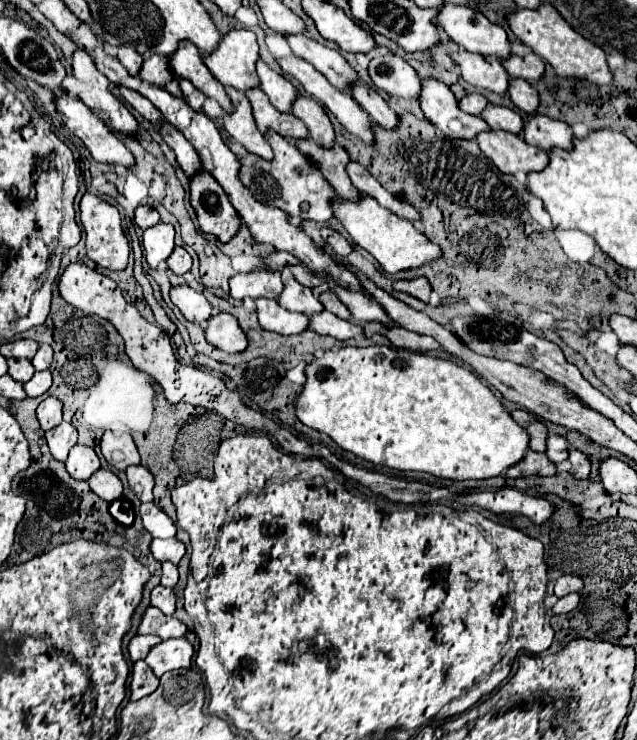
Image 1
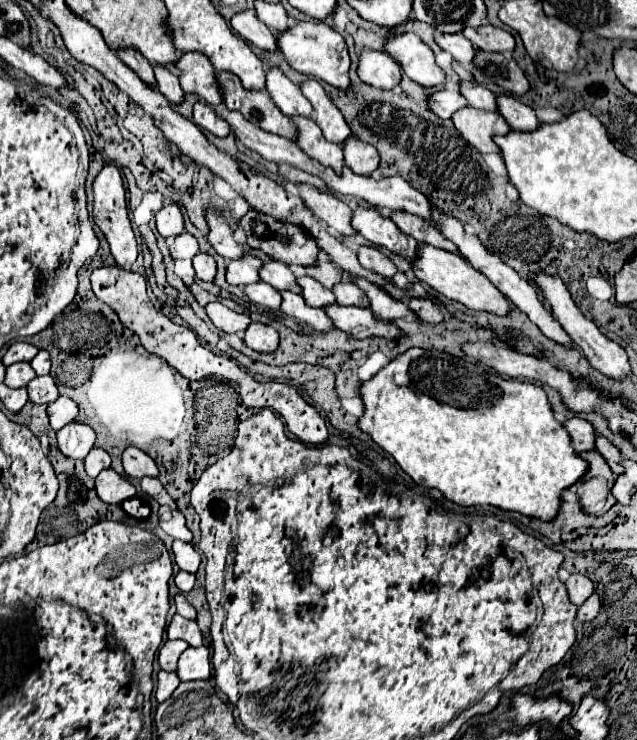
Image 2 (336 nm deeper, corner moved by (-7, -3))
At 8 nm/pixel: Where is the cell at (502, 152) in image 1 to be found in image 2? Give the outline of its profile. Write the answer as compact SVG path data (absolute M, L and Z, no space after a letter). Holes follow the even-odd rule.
M463 107L451 117L455 129L479 151L479 153L499 153L493 143L493 135L509 133L507 121L493 111L481 111L475 107Z

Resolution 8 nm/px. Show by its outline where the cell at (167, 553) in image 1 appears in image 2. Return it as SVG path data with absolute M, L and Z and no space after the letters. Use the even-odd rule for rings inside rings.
M173 541L173 555L175 555L175 563L187 571L187 573L197 573L201 557L195 551L195 547L191 543L185 541Z

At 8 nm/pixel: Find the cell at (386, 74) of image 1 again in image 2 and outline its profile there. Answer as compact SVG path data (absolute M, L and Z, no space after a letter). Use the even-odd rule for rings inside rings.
M363 49L359 55L357 75L363 83L379 89L393 89L401 81L399 63L385 51Z

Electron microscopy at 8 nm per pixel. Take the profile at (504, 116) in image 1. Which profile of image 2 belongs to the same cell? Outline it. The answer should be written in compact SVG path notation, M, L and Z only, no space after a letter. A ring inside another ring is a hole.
M459 81L459 93L467 99L467 103L471 105L471 107L475 107L475 109L485 109L485 111L497 111L497 107L495 107L495 95L487 89L487 87L483 87L483 85L479 85L479 83L475 83L475 81Z

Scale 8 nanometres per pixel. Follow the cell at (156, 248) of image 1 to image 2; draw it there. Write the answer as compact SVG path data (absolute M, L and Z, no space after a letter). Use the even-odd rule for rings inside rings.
M181 233L169 239L169 251L173 259L193 259L199 253L199 243L191 233Z

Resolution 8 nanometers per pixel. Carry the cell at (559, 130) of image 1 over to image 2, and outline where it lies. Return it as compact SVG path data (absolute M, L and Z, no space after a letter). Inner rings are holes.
M497 95L497 111L513 131L533 131L539 127L535 111L511 95Z

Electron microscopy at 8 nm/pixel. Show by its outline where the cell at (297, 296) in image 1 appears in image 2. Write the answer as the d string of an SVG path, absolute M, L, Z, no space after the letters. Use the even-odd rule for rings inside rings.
M275 259L265 261L263 267L259 269L259 277L265 283L273 285L277 291L293 291L293 293L299 293L299 285L295 281L295 275L291 273L291 269L285 263L279 263Z

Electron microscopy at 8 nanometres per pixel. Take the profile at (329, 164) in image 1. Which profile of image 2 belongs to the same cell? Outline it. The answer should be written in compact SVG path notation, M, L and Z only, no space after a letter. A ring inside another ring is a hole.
M399 211L397 213L391 213L391 219L395 221L395 225L403 233L411 235L419 243L427 243L427 245L433 245L437 249L445 249L445 251L451 251L451 253L459 253L457 245L453 241L449 241L447 237L443 237L443 233L439 233L439 229L435 229L425 219L415 217L415 215L409 215L409 213L399 213Z

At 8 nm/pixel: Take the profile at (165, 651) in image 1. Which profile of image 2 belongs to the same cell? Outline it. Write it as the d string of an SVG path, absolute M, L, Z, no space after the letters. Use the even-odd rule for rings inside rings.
M189 647L177 667L177 675L181 681L195 681L195 679L209 679L211 677L211 661L207 647Z

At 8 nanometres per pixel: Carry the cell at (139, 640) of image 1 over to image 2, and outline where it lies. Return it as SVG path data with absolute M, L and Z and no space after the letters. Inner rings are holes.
M167 641L161 651L159 651L159 665L163 671L175 671L177 669L177 661L181 657L181 653L187 649L189 645L185 641Z

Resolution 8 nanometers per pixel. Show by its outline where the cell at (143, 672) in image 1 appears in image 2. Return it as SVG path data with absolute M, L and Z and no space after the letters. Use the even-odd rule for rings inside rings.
M159 671L157 675L157 691L155 691L155 697L159 703L163 703L165 699L171 697L171 693L177 689L179 685L179 677L177 673L169 673L169 671Z

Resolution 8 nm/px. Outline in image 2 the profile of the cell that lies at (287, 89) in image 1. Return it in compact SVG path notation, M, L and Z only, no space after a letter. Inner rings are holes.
M313 79L305 81L301 85L301 91L311 101L311 105L315 109L315 121L323 129L323 135L327 141L343 145L343 141L347 137L353 137L353 131L345 123L341 111L333 105L333 101L327 97L327 93L323 91L323 87L317 81L313 81Z

